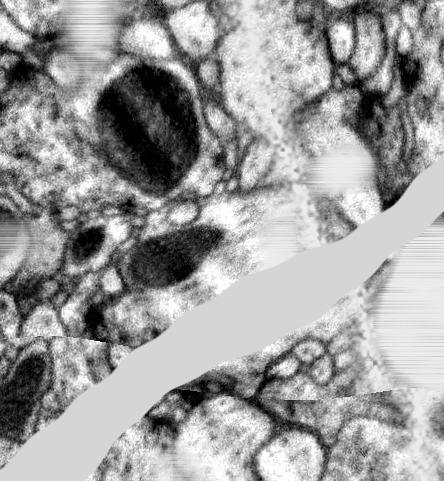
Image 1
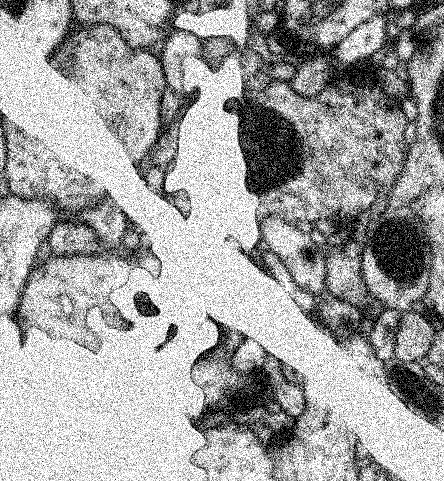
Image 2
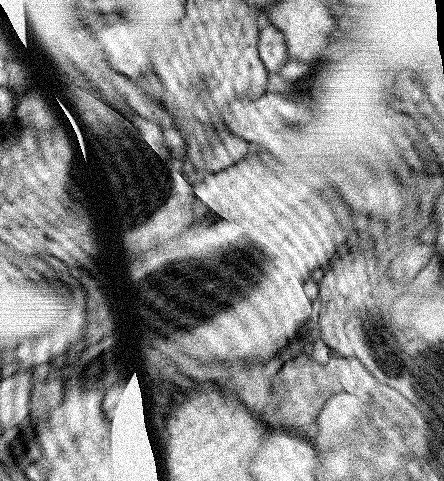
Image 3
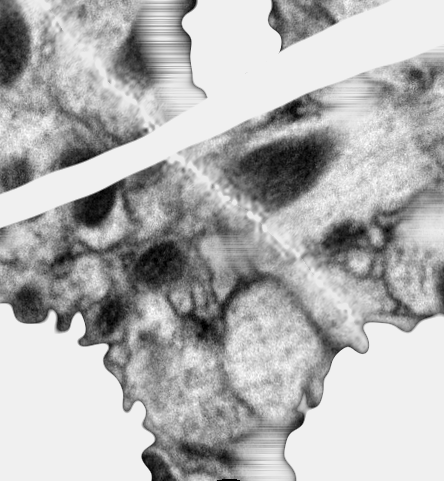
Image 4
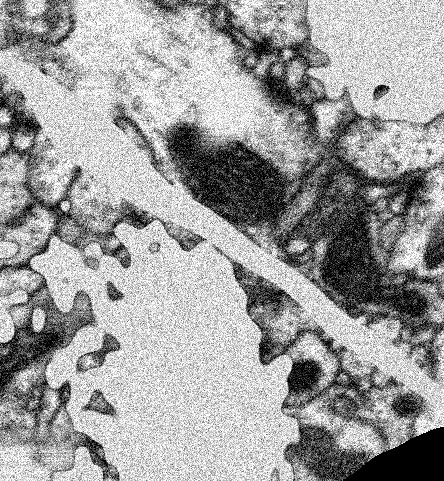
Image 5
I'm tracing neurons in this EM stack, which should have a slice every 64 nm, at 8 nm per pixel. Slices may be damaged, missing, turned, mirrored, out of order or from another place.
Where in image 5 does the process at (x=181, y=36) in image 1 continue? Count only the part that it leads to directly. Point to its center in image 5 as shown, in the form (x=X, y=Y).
(x=10, y=284)

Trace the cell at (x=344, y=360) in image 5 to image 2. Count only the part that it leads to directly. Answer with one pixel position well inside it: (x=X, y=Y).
(x=415, y=335)

